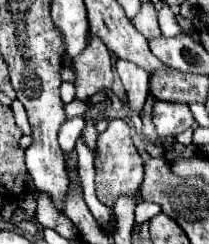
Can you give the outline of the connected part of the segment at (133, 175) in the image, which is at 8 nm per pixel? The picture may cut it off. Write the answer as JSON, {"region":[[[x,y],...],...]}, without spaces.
{"region":[[[119,118],[111,120],[107,130],[103,134],[99,134],[97,148],[99,148],[99,160],[95,160],[97,198],[107,208],[113,208],[113,204],[119,196],[139,196],[139,184],[143,182],[143,158],[139,156],[137,148],[133,146],[127,122],[119,120]]]}

